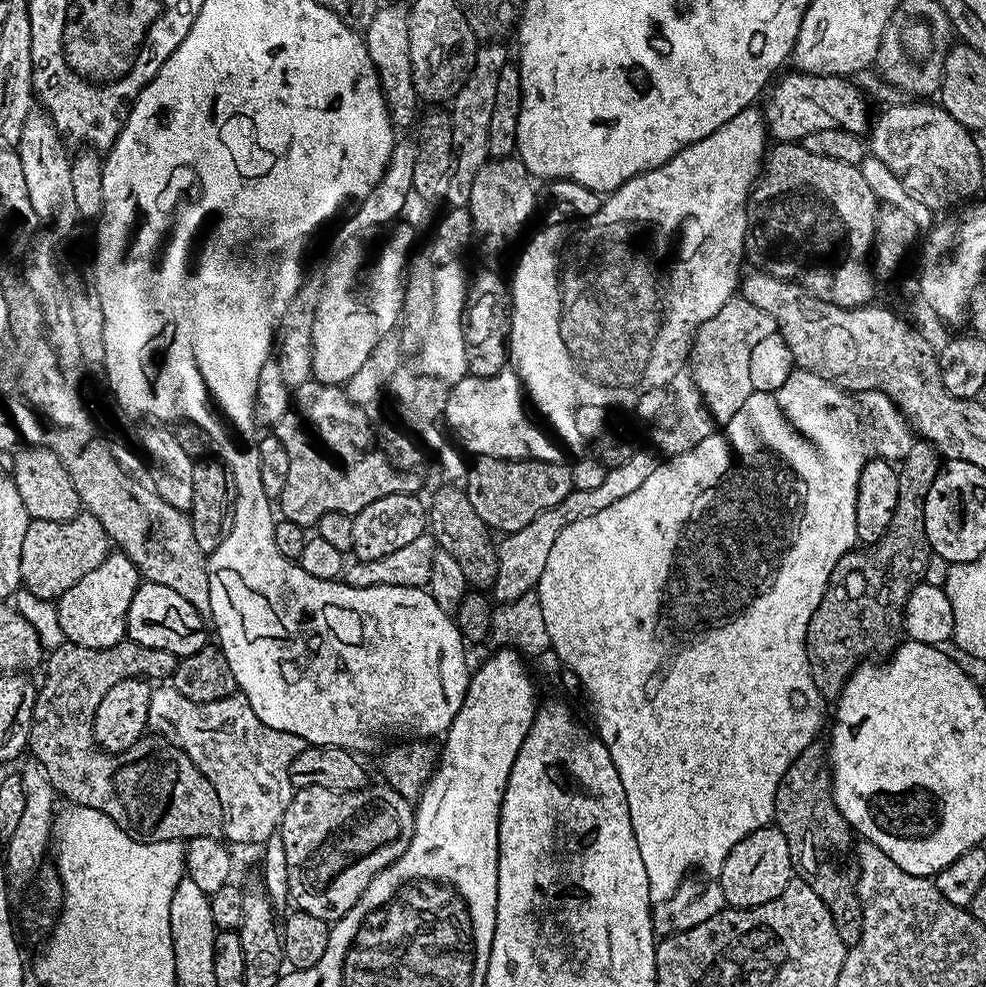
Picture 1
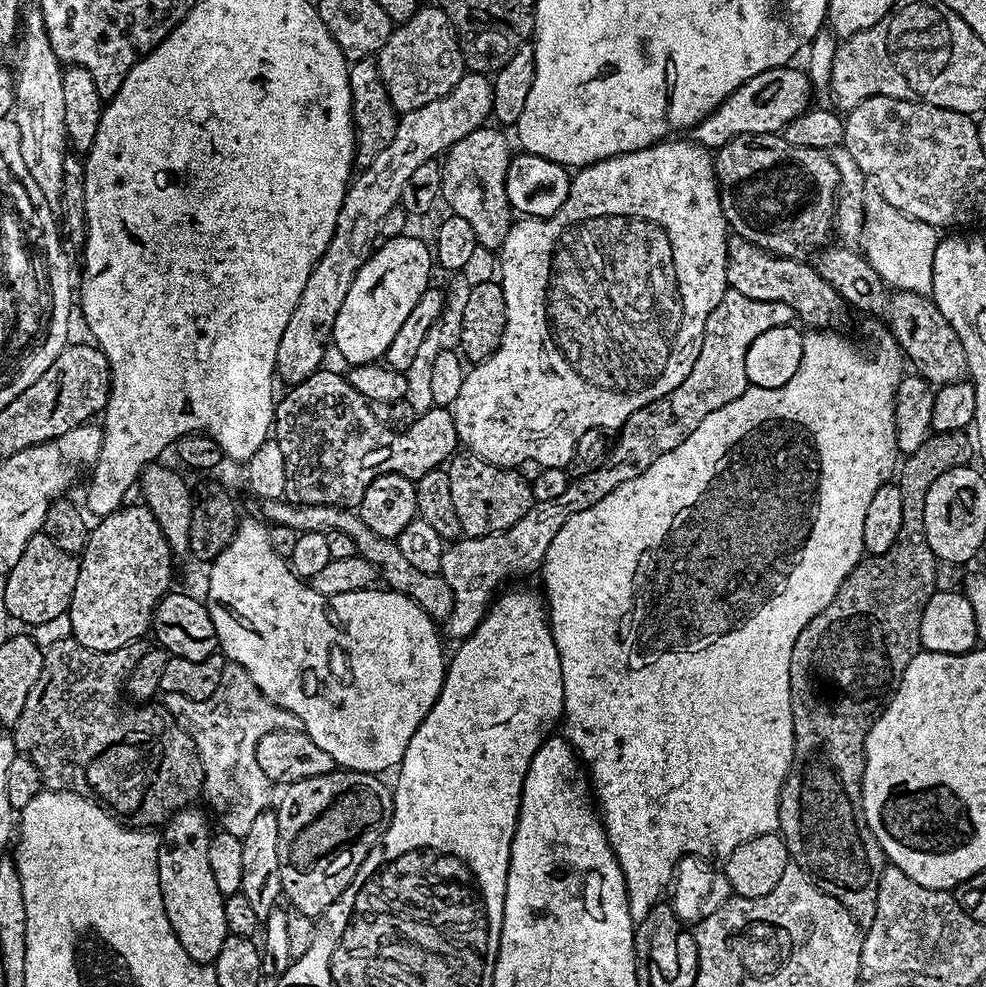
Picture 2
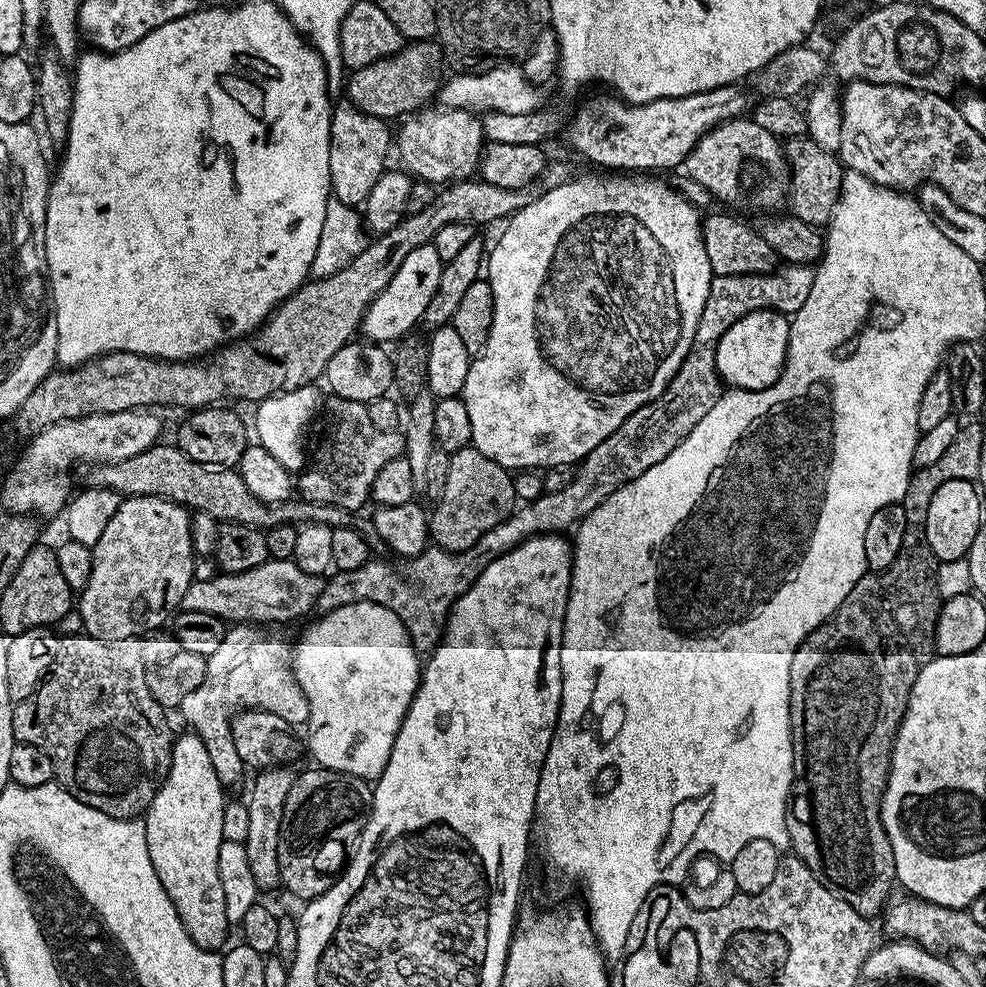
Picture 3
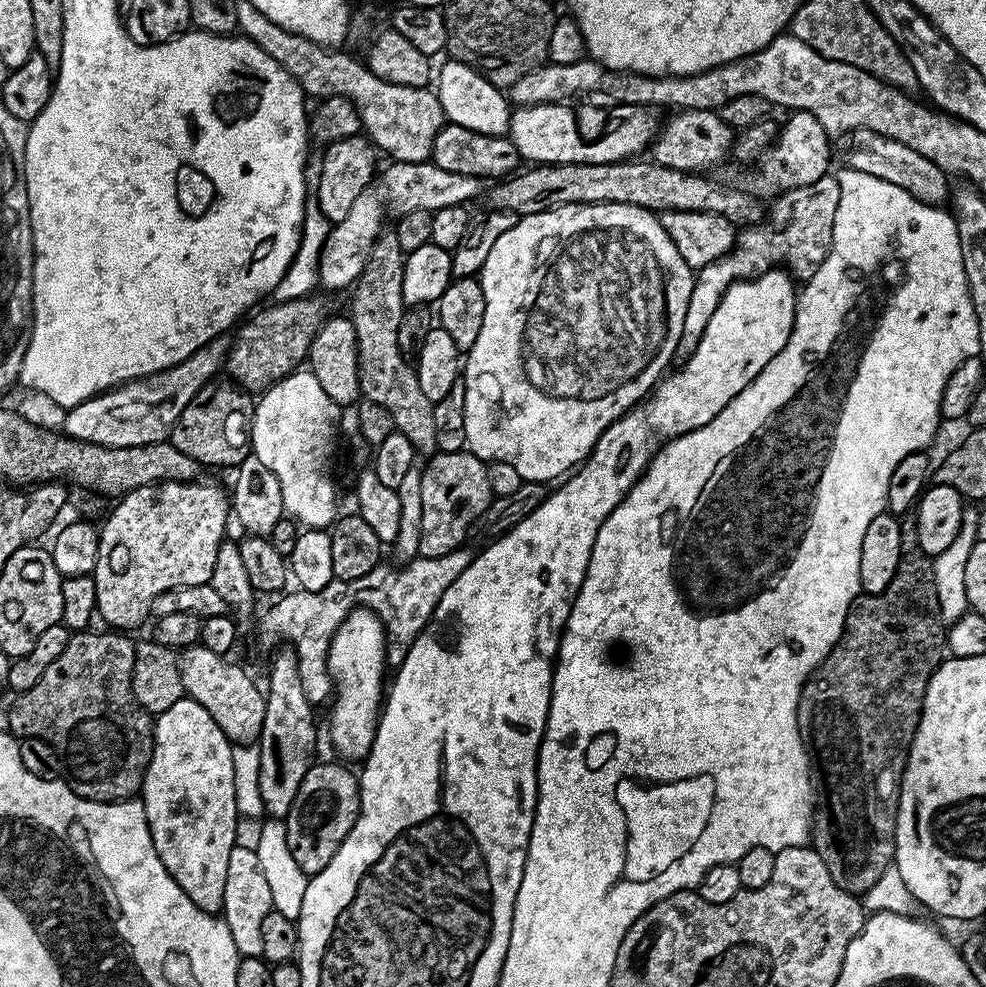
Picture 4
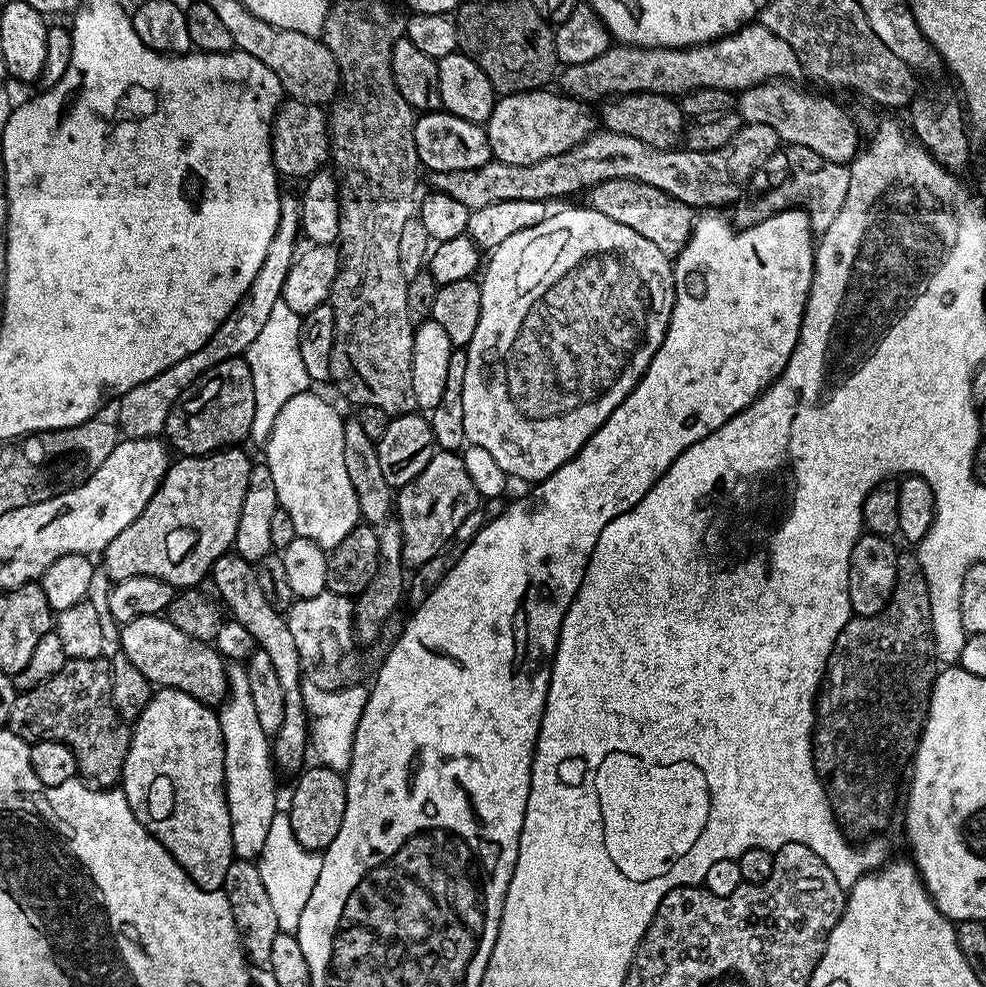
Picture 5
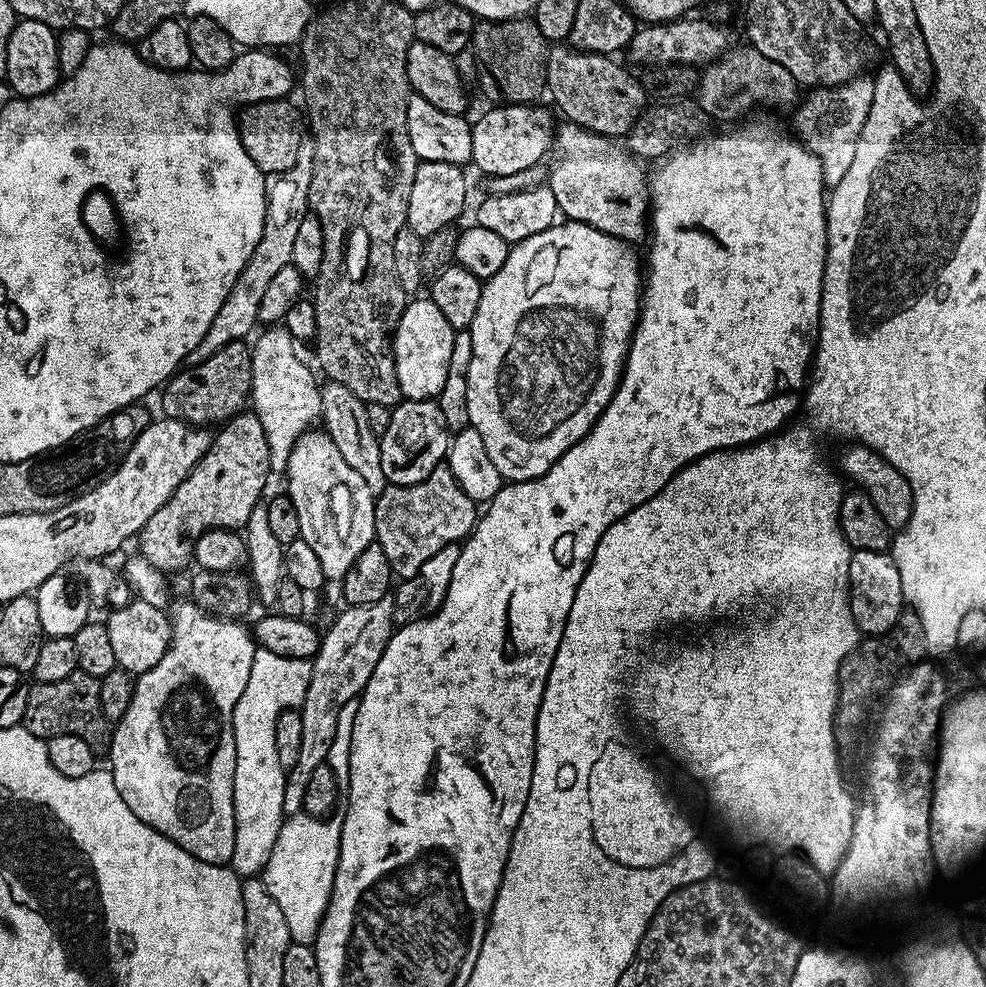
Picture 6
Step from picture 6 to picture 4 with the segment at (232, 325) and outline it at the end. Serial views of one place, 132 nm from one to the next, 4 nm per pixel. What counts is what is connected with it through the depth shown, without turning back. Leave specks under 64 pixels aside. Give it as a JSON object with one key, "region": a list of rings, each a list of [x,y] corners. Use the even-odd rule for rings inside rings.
{"region":[[[227,335],[216,336],[202,346],[190,358],[173,363],[163,372],[141,378],[119,388],[101,392],[86,402],[67,409],[63,413],[63,435],[87,444],[101,444],[107,448],[162,444],[171,437],[172,427],[178,422],[182,410],[213,379],[216,371],[228,363],[230,340]]]}

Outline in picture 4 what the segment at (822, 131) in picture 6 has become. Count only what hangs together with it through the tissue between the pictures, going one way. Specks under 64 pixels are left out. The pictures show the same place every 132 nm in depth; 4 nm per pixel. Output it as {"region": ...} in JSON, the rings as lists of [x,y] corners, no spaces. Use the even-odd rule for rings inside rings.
{"region":[[[835,175],[818,178],[818,182],[790,188],[771,201],[763,220],[758,224],[741,227],[734,245],[722,258],[702,266],[695,273],[690,290],[690,306],[686,306],[686,322],[682,322],[682,338],[676,347],[675,359],[683,362],[694,354],[706,325],[718,302],[739,280],[753,280],[783,266],[797,281],[814,278],[818,266],[826,262],[834,238],[834,214],[838,214],[838,182]],[[785,264],[785,265],[784,265]]]}

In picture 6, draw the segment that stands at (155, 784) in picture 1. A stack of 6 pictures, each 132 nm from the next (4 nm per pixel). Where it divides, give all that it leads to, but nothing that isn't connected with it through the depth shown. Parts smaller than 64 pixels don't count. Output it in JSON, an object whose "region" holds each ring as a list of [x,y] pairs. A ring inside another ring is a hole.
{"region":[[[77,670],[62,682],[33,683],[26,698],[26,708],[22,726],[30,734],[47,738],[58,734],[74,734],[82,738],[98,754],[104,754],[112,747],[114,724],[107,720],[99,701],[100,681],[95,676]]]}

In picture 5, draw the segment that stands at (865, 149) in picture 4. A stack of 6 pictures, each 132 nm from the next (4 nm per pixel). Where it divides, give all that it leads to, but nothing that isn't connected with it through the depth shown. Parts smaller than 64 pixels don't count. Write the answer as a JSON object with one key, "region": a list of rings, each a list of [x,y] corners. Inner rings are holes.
{"region":[[[767,80],[753,88],[747,88],[738,96],[738,115],[744,124],[757,124],[758,126],[770,126],[780,135],[785,145],[805,148],[814,154],[818,154],[824,160],[848,164],[855,159],[861,149],[860,136],[853,120],[832,100],[826,96],[815,96],[804,88],[799,88],[796,82],[783,80]]]}

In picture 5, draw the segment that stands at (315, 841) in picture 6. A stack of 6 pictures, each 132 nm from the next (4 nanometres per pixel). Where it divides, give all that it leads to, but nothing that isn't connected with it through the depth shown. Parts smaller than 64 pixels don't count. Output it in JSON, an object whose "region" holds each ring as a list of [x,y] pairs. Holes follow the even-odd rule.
{"region":[[[277,810],[274,822],[270,822],[270,830],[266,833],[266,846],[262,846],[258,863],[262,882],[266,882],[266,890],[274,902],[274,914],[278,917],[280,931],[294,934],[298,930],[298,921],[302,919],[302,909],[314,890],[314,882],[318,882],[318,870],[322,870],[321,853],[302,847],[294,836],[287,811]]]}

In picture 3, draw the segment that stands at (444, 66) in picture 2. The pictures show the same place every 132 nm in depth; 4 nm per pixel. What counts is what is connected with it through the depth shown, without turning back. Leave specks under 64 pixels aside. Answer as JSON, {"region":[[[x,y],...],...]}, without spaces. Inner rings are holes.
{"region":[[[432,40],[405,43],[403,48],[370,66],[355,69],[346,80],[346,100],[359,112],[374,115],[387,122],[415,113],[428,99],[437,95],[442,83],[442,49]]]}

